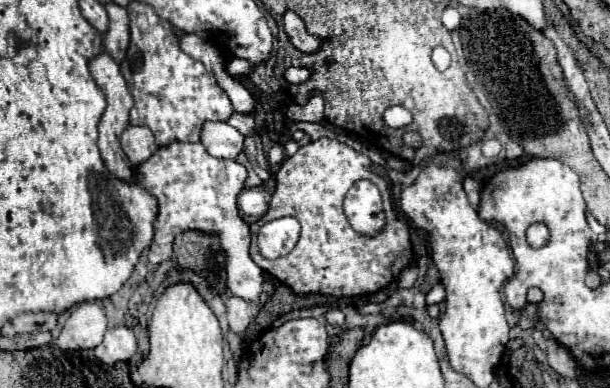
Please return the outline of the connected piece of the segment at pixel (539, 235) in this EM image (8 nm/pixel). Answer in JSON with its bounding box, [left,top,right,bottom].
[527,223,549,247]

